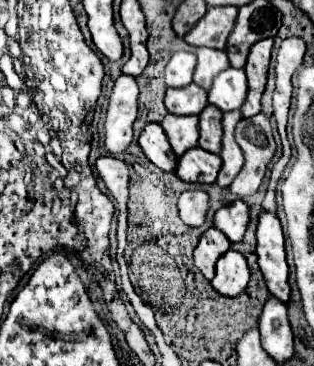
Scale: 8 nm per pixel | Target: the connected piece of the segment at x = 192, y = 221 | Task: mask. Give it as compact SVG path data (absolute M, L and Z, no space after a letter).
M200 189L184 191L178 199L178 211L180 219L190 227L200 227L204 223L206 211L208 211L208 195Z

